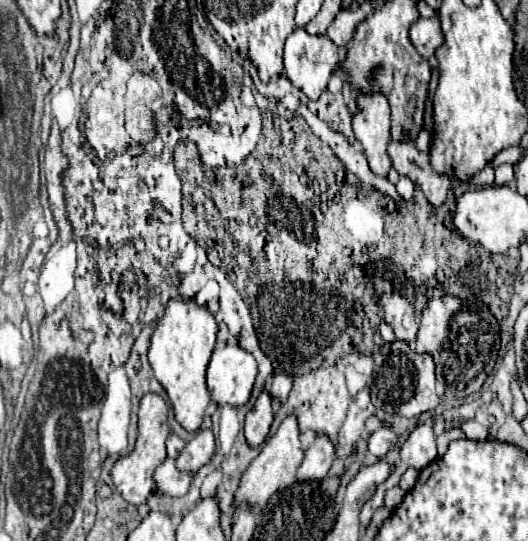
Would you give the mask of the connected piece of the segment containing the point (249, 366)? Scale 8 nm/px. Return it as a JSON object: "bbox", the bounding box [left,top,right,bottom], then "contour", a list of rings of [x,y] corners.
{"bbox":[207,345,257,407],"contour":[[[219,345],[207,367],[207,389],[217,405],[241,407],[249,401],[257,375],[253,355],[239,345]]]}

